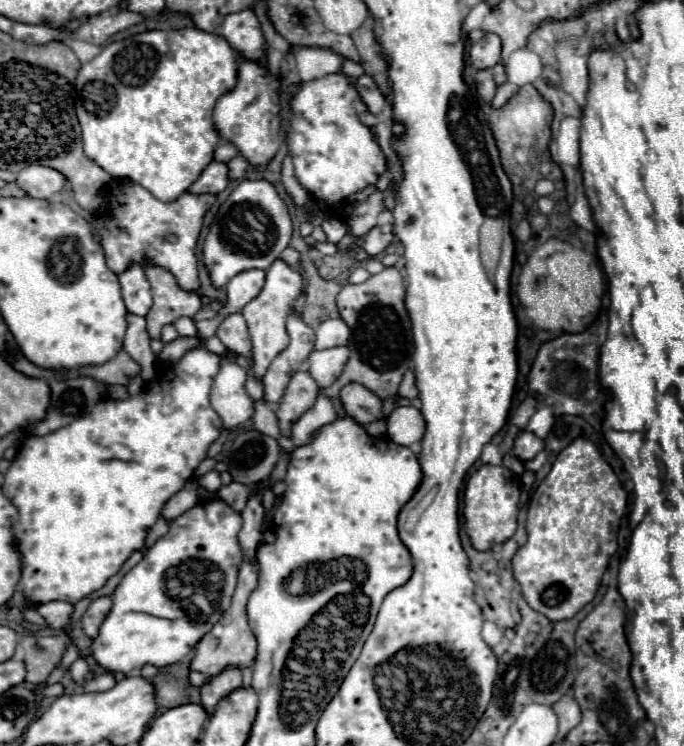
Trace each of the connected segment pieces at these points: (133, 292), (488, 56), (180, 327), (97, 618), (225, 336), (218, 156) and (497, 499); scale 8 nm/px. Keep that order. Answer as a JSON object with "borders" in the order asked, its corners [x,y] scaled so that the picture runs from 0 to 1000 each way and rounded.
{"borders":[[[[192,353],[174,369],[174,379],[177,379],[177,393],[186,409],[186,417],[206,425],[215,422],[224,403],[221,403],[221,387],[218,387],[218,377],[212,371],[209,358],[203,353]]],[[[709,47],[686,63],[686,82],[694,92],[715,92],[732,82],[732,52],[727,47]]],[[[265,425],[265,428],[256,433],[256,438],[259,438],[259,446],[262,446],[265,452],[288,452],[288,449],[291,449],[282,428],[276,428],[276,425]]],[[[145,800],[145,803],[139,803],[133,811],[130,811],[130,816],[124,819],[124,824],[121,824],[121,830],[118,830],[118,835],[121,835],[121,846],[127,849],[127,854],[142,854],[142,849],[145,849],[145,840],[148,840],[148,835],[151,835],[151,830],[156,827],[156,822],[162,819],[162,800]]],[[[332,422],[317,438],[317,452],[329,460],[335,471],[367,481],[367,460],[355,422]]],[[[320,189],[314,205],[311,205],[311,213],[320,216],[320,218],[335,218],[341,210],[346,208],[344,197],[338,192],[329,192],[329,189]]],[[[703,623],[680,650],[680,712],[697,739],[721,736],[730,728],[738,728],[744,720],[750,720],[756,709],[756,677],[759,677],[759,639],[747,634],[741,626],[724,626],[724,623]]]]}

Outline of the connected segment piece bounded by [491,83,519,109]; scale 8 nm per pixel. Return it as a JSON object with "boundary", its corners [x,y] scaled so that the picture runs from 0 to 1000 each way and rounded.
{"boundary":[[[735,111],[732,117],[727,117],[727,125],[724,125],[721,135],[718,135],[718,143],[724,143],[724,146],[735,143],[756,122],[759,122],[759,117],[750,117],[750,111]]]}

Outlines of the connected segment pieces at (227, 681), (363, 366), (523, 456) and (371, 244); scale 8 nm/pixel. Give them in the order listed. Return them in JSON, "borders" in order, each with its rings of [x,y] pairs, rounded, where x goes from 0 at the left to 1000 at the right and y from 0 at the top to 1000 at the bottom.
{"borders":[[[[332,894],[323,905],[308,908],[308,913],[300,921],[294,921],[294,945],[306,958],[311,958],[317,942],[349,921],[352,921],[352,899],[346,894]]],[[[563,358],[557,366],[542,369],[534,379],[504,382],[493,395],[493,414],[513,441],[513,454],[507,462],[513,479],[493,513],[487,513],[481,521],[472,521],[472,527],[484,535],[491,555],[499,559],[506,552],[493,532],[493,524],[504,513],[528,513],[557,535],[580,529],[589,500],[601,487],[604,446],[601,428],[592,414],[592,379],[580,358]]],[[[762,578],[759,586],[753,588],[753,599],[750,599],[750,610],[770,621],[776,618],[788,605],[794,602],[794,591],[788,586],[782,586],[776,578]]],[[[566,299],[566,302],[548,304],[545,310],[539,310],[539,312],[534,315],[531,331],[534,331],[534,336],[537,336],[542,345],[548,345],[548,342],[557,342],[572,323],[575,323],[575,302]]]]}

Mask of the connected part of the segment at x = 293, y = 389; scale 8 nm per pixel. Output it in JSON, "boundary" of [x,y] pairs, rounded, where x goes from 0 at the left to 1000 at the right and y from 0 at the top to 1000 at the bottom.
{"boundary":[[[434,497],[425,505],[405,548],[405,564],[414,586],[425,586],[428,567],[458,546],[463,529],[466,529],[466,519],[463,513],[458,513],[458,505],[452,500]]]}

